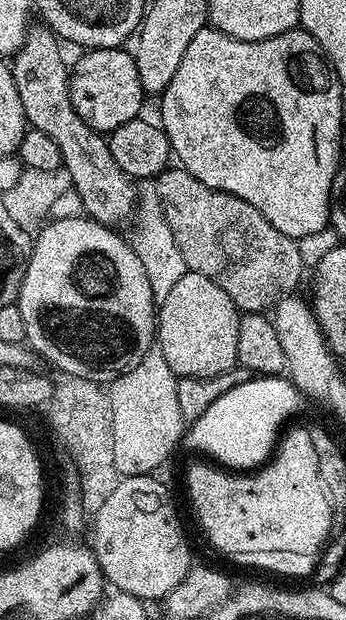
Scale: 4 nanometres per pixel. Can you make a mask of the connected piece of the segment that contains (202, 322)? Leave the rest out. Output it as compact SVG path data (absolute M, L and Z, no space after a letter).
M184 274L170 296L159 303L156 320L155 341L177 378L218 376L237 365L240 315L234 300L214 280L206 280L201 274Z

